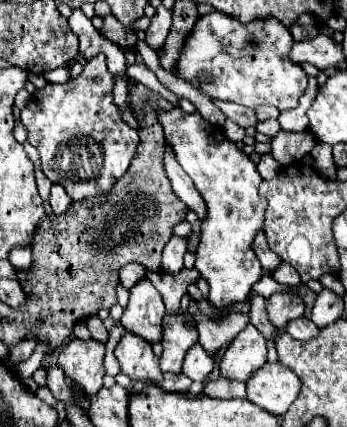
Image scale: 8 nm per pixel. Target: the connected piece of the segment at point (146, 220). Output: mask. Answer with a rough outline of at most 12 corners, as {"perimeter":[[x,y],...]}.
{"perimeter":[[129,81],[139,145],[105,195],[45,215],[21,325],[57,351],[117,303],[119,269],[161,271],[189,207],[155,111]]}

